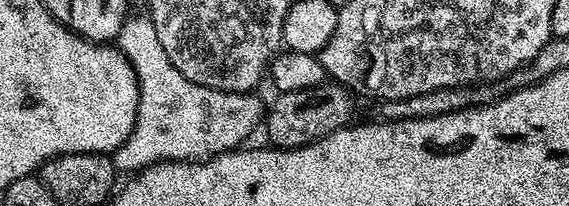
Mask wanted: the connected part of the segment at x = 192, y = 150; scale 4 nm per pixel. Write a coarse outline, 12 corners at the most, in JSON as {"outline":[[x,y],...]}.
{"outline":[[150,17],[116,45],[139,79],[119,172],[205,160],[263,122],[257,94],[186,79]]}

